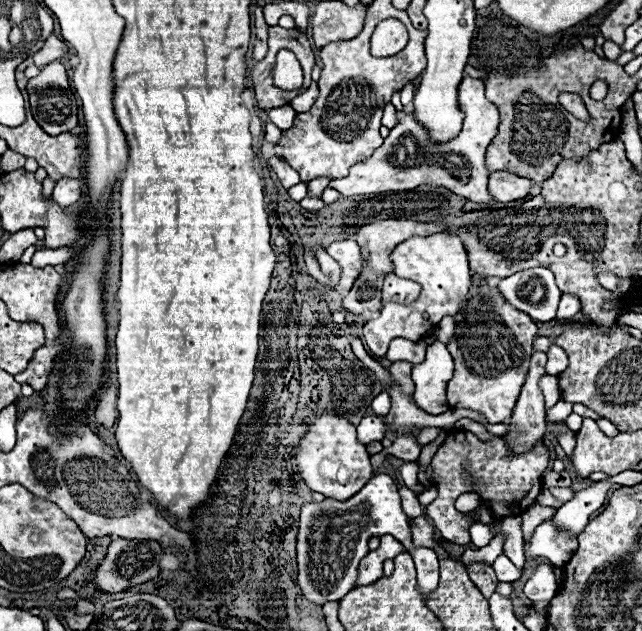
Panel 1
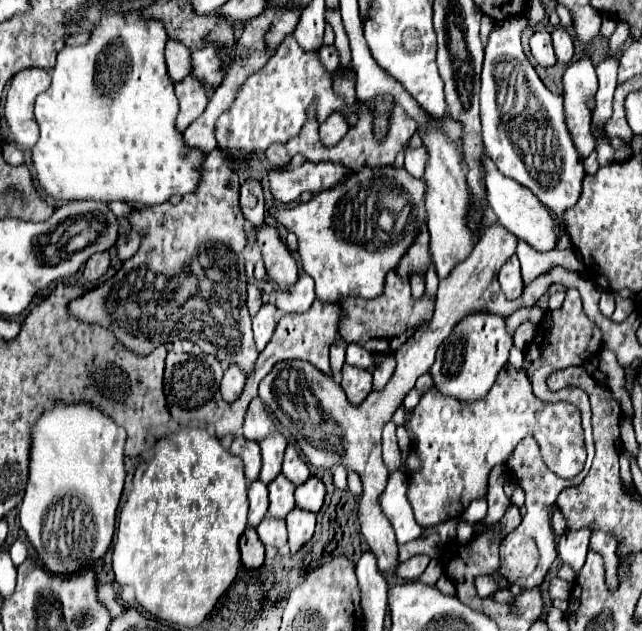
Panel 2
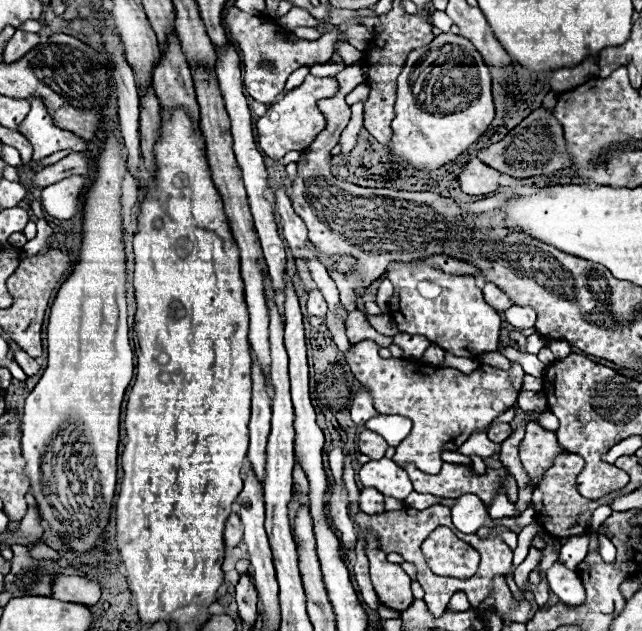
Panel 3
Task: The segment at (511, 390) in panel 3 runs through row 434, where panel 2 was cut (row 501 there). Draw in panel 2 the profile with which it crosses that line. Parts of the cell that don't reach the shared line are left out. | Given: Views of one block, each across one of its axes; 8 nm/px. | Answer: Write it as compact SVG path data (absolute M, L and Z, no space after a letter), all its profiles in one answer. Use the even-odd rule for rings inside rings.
M506 364L500 370L492 390L476 402L456 402L456 398L440 396L440 390L432 386L428 392L422 394L418 406L412 412L406 412L406 426L416 434L414 452L422 460L422 470L408 478L408 502L414 510L416 522L424 528L436 526L440 522L454 518L456 514L462 514L474 498L486 496L490 470L496 464L504 464L506 458L512 454L512 450L526 436L532 436L536 440L536 444L540 446L544 464L556 476L576 476L578 472L582 472L584 460L586 460L580 412L576 410L576 406L572 406L570 402L552 402L552 404L540 402L534 396L532 386L524 376L524 372L520 372L512 364Z

